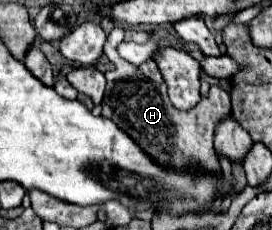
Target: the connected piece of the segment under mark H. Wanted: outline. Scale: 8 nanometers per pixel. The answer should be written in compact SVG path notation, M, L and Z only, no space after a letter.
M112 51L114 55L114 69L112 71L106 71L106 95L102 99L102 115L112 119L118 127L122 127L148 155L152 155L158 163L162 165L170 165L170 167L202 167L202 169L208 169L208 171L220 171L220 163L218 163L218 157L216 157L216 151L214 151L214 143L212 143L212 137L214 137L214 127L216 127L216 119L220 119L220 115L228 115L230 111L230 95L228 91L222 87L222 85L212 85L210 87L210 95L208 97L202 97L192 109L188 111L178 111L170 99L168 99L168 91L166 91L166 85L162 83L160 89L154 81L148 81L148 77L142 77L140 69L124 59L120 59L116 55L116 51Z

